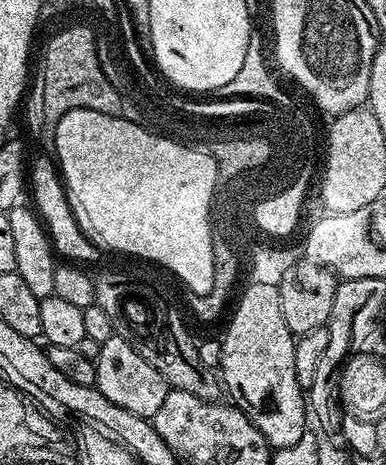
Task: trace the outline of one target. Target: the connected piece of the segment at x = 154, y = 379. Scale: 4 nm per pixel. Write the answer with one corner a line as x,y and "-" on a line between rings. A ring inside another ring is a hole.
118,333
100,344
99,355
94,362
96,389
119,408
150,421
154,413
158,413
162,401
166,401
170,388
162,373
158,373
158,369
154,369
154,365
150,365
150,361
146,361
146,357
142,357
142,353
138,353
138,349

